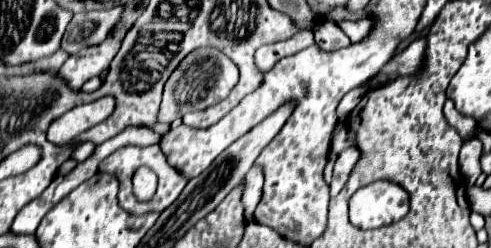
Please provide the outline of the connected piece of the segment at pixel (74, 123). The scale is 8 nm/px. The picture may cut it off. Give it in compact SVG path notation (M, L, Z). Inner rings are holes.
M102 97L98 101L78 105L68 113L64 113L62 117L58 117L56 121L52 121L48 129L48 139L56 145L64 145L70 139L78 137L82 131L104 121L112 113L112 109L114 109L112 97Z

